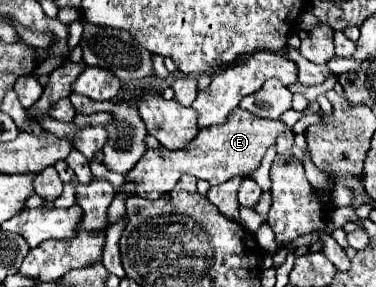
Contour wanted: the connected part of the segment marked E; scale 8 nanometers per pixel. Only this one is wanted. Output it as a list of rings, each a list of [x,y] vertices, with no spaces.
[[[234,109],[226,123],[210,129],[202,129],[194,141],[190,141],[188,149],[182,149],[178,153],[166,151],[166,149],[146,149],[142,159],[136,163],[132,171],[126,173],[126,181],[136,181],[136,195],[158,199],[164,193],[168,193],[178,177],[182,173],[190,173],[196,179],[206,179],[210,185],[220,185],[236,175],[248,175],[254,173],[260,167],[260,161],[266,153],[266,149],[274,147],[276,137],[282,133],[292,131],[286,123],[278,121],[262,121],[260,117],[254,117],[252,113],[246,113],[244,109]]]

